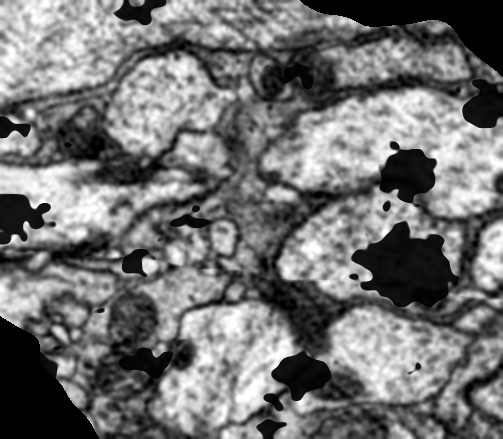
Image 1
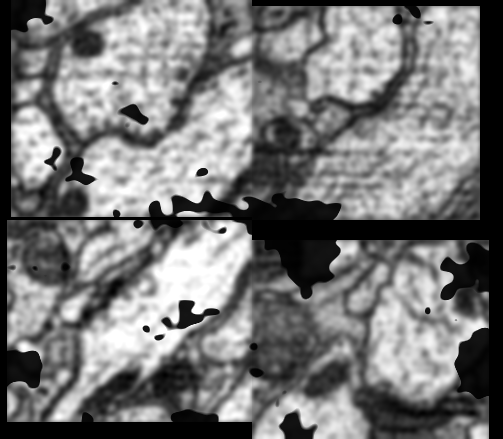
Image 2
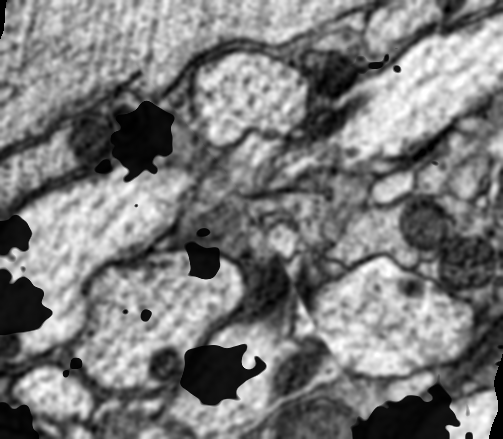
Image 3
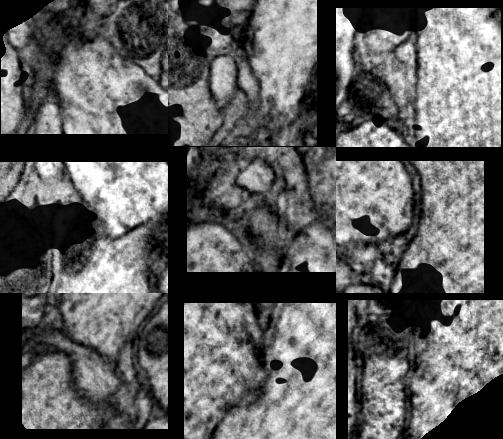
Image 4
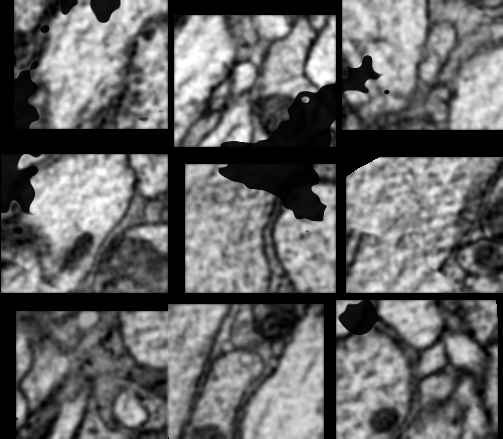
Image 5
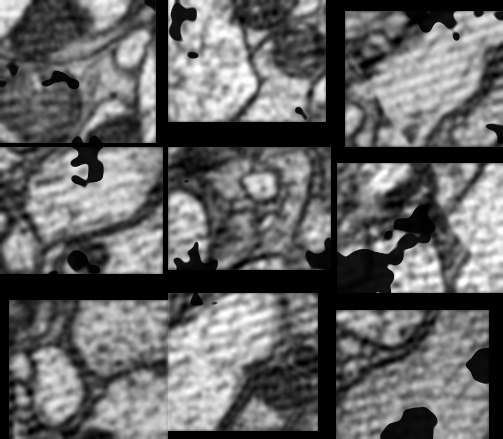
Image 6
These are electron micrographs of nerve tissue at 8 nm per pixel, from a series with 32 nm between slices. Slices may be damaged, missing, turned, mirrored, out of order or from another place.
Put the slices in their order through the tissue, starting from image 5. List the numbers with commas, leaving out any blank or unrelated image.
5, 2, 1, 3, 4, 6

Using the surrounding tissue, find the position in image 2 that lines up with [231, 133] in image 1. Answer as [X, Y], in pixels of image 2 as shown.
[287, 68]

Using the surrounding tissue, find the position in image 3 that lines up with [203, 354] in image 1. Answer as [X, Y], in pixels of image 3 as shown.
[394, 299]

